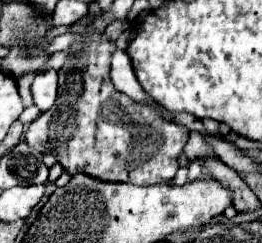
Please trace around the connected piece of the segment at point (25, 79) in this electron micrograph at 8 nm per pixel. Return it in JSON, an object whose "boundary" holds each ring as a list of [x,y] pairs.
{"boundary":[[[31,71],[31,73],[27,73],[27,75],[23,75],[23,77],[17,79],[19,93],[21,93],[21,97],[23,97],[23,101],[25,101],[27,107],[33,105],[33,99],[31,99],[31,83],[33,83],[33,77],[35,77],[35,73]]]}

